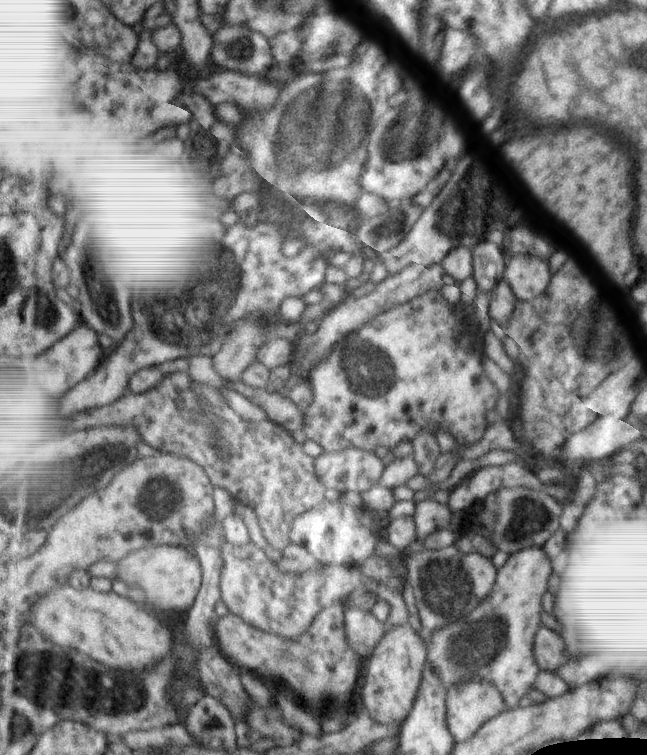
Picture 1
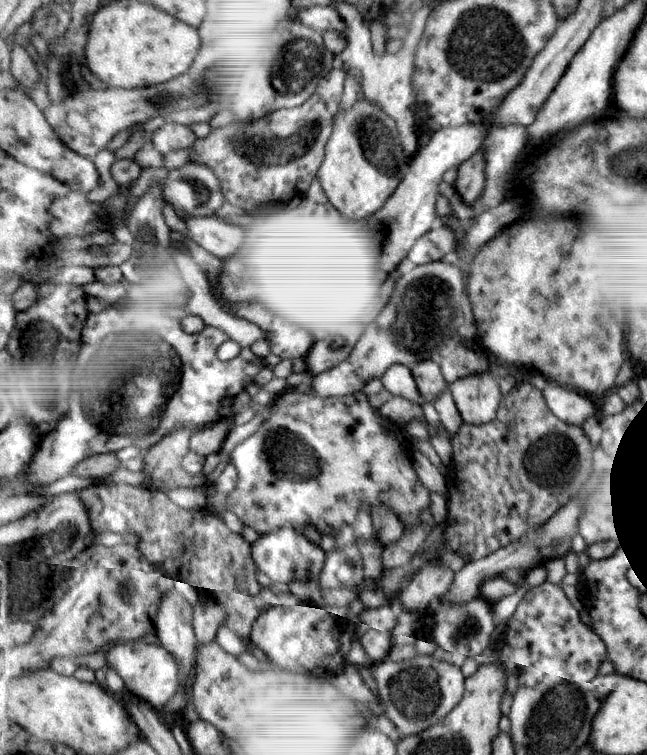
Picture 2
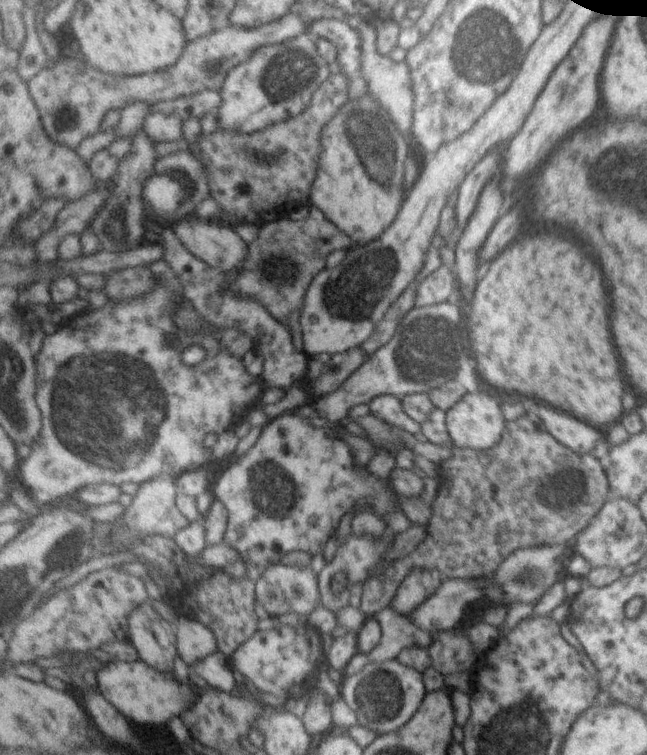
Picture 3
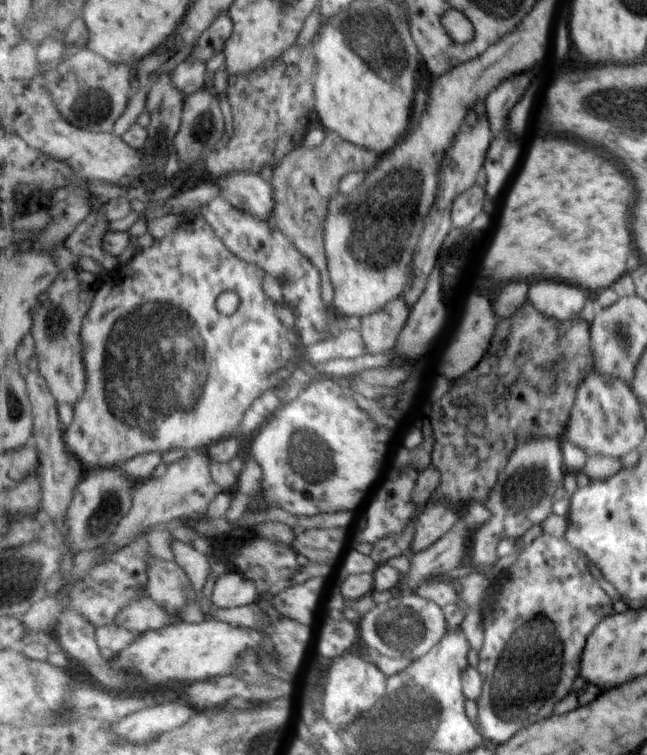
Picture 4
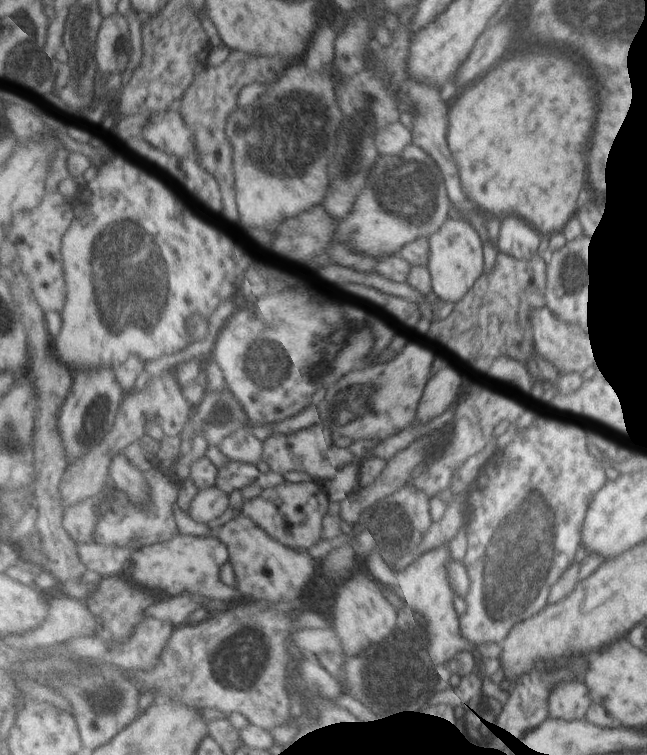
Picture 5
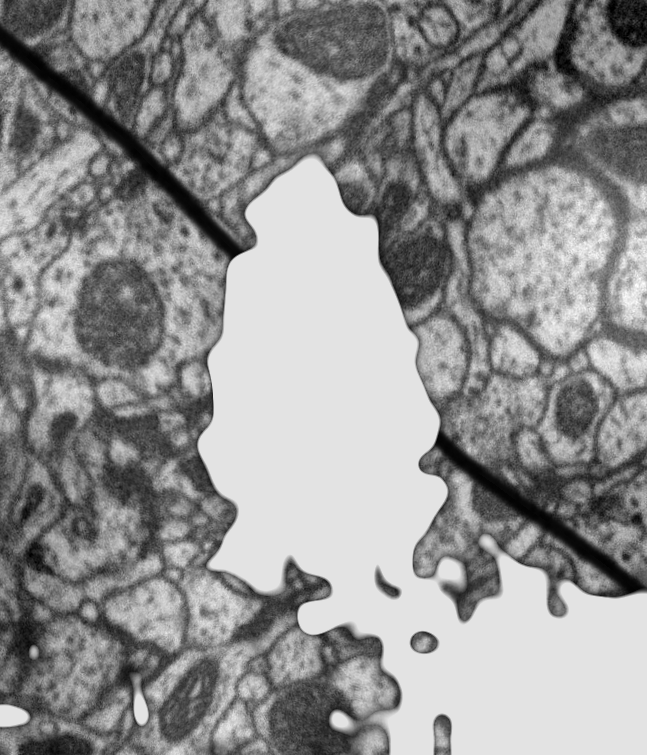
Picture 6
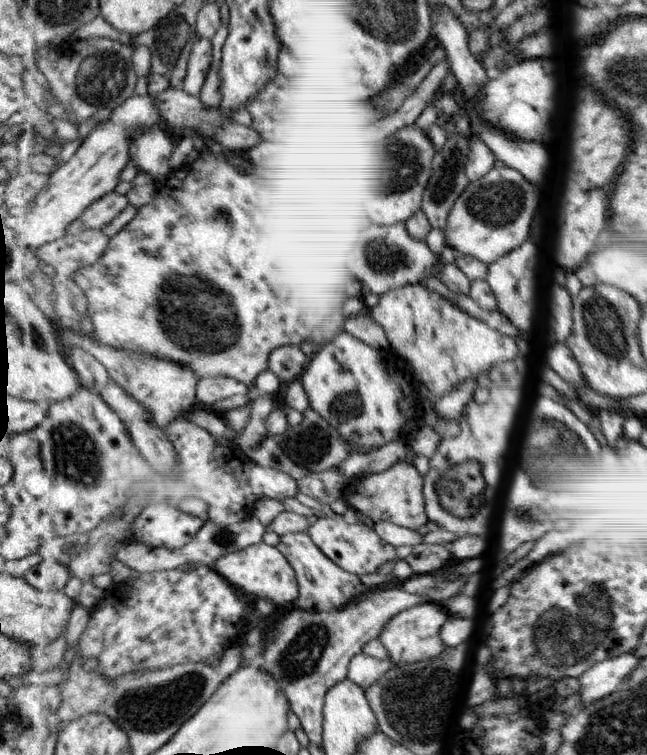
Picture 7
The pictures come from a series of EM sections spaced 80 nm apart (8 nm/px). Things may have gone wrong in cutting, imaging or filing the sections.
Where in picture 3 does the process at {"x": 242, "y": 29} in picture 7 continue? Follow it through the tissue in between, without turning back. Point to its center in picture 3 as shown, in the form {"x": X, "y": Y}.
{"x": 278, "y": 85}

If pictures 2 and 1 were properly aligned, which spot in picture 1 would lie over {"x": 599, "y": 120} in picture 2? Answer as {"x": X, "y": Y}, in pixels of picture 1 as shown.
{"x": 605, "y": 16}

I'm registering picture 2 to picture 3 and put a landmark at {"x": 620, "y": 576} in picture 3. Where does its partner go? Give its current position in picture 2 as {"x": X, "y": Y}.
{"x": 613, "y": 544}

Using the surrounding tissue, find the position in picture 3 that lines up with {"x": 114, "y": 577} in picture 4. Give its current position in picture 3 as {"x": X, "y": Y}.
{"x": 90, "y": 600}

